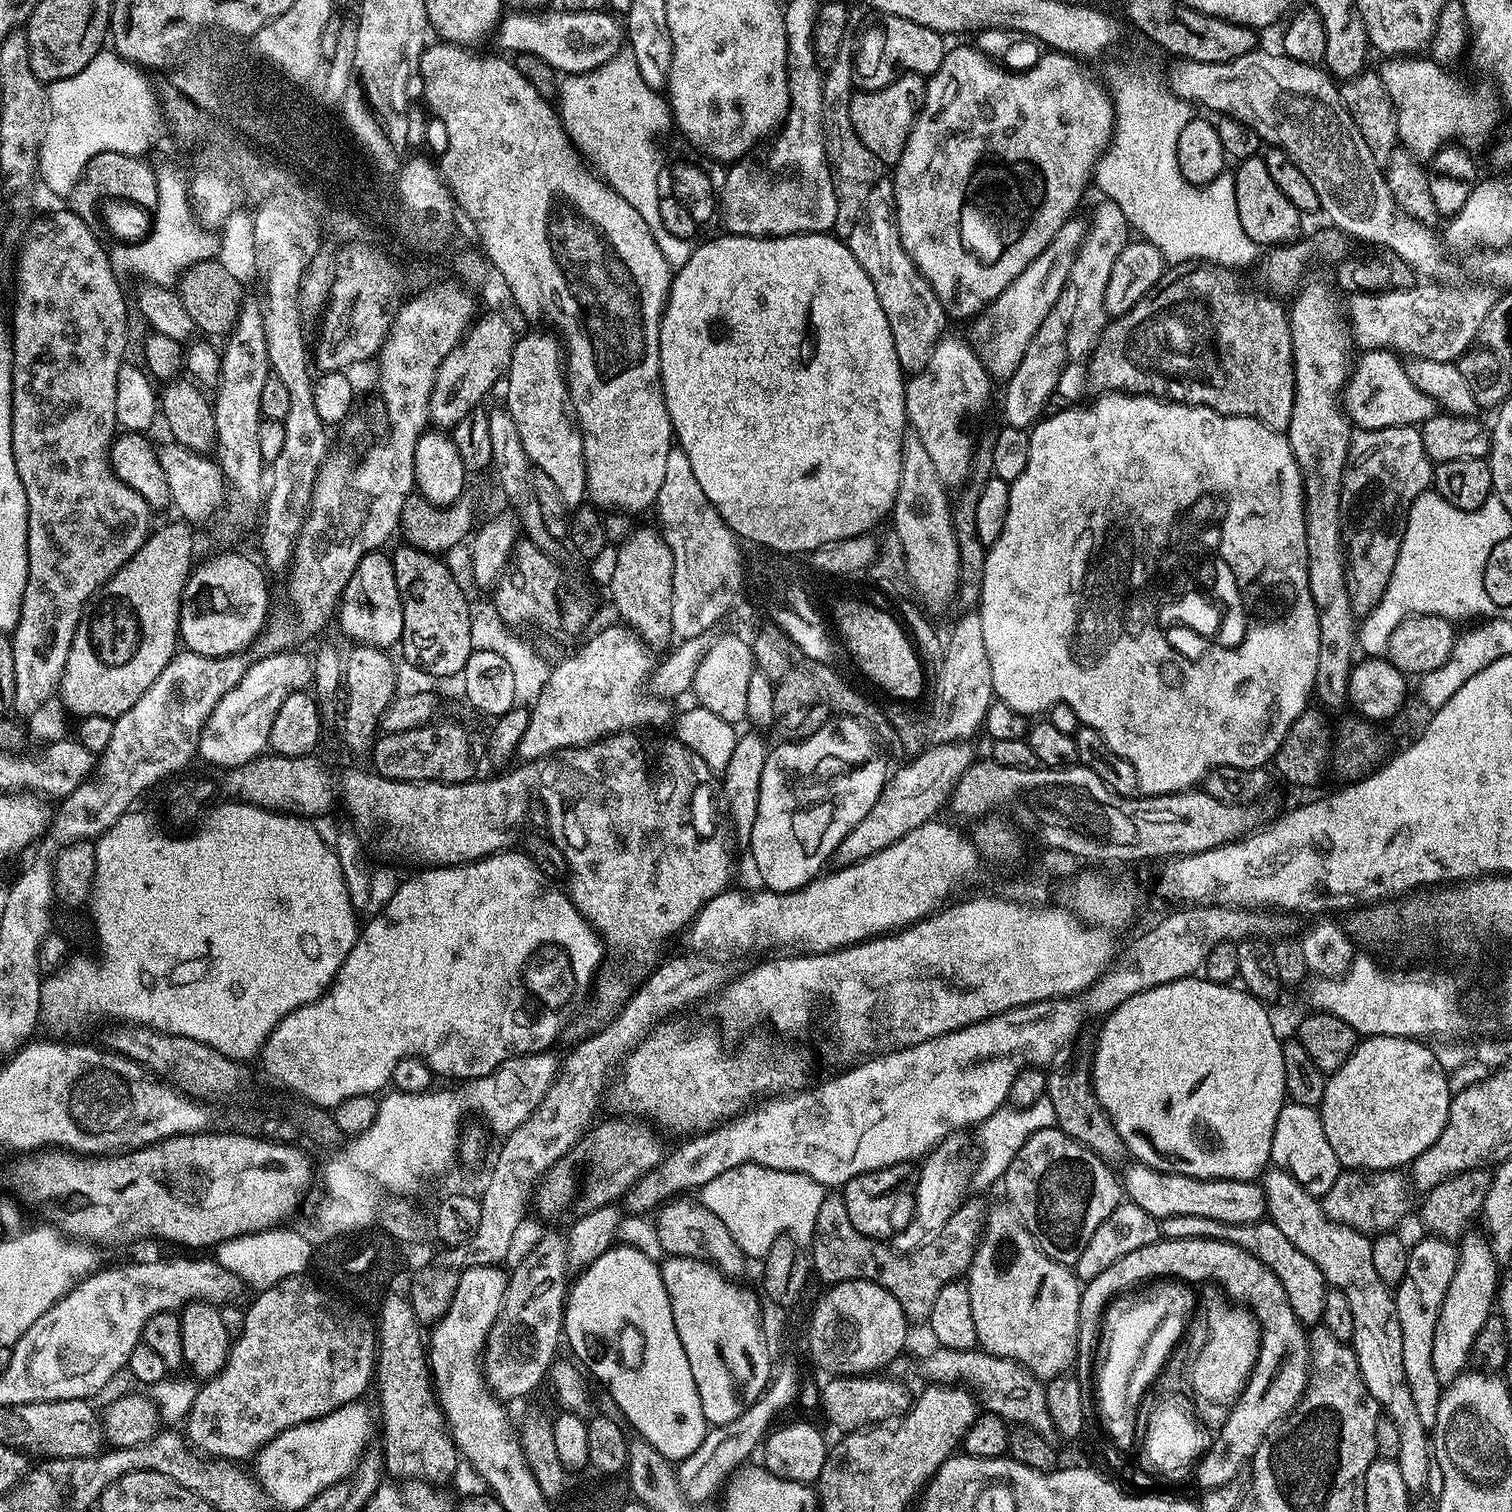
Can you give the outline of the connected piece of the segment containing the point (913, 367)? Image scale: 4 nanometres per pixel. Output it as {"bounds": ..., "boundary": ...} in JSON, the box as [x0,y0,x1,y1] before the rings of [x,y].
{"bounds":[846,178,946,374],"boundary":[[[881,178],[874,182],[870,194],[866,194],[860,221],[846,238],[846,243],[854,258],[858,258],[858,266],[862,266],[870,282],[874,282],[878,302],[882,302],[886,322],[890,322],[890,334],[894,338],[894,350],[898,354],[901,368],[908,374],[920,372],[936,341],[945,331],[946,313],[942,302],[938,302],[938,294],[934,294],[930,282],[926,282],[926,278],[916,269],[915,262],[902,246],[902,238],[896,225],[896,199],[891,179]]]}

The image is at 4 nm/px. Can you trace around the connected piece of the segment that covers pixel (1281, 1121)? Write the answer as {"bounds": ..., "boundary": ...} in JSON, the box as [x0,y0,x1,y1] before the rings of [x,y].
{"bounds":[1271,1102,1342,1198],"boundary":[[[1291,1102],[1285,1103],[1274,1126],[1271,1163],[1289,1172],[1311,1196],[1317,1198],[1322,1198],[1328,1193],[1330,1186],[1334,1186],[1342,1171],[1338,1154],[1334,1154],[1330,1141],[1326,1138],[1319,1111]]]}

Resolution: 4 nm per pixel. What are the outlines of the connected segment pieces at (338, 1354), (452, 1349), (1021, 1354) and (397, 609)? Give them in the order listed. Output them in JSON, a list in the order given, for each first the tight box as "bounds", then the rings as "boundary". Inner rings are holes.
[{"bounds":[186,1275,376,1462],"boundary":[[[303,1275],[291,1276],[274,1286],[263,1289],[257,1295],[260,1297],[249,1306],[248,1313],[244,1316],[244,1325],[240,1328],[240,1337],[237,1335],[233,1339],[232,1347],[228,1350],[228,1360],[222,1366],[222,1370],[216,1376],[207,1377],[197,1387],[196,1397],[186,1417],[186,1423],[188,1423],[186,1440],[197,1453],[227,1462],[244,1462],[240,1460],[246,1459],[247,1456],[255,1457],[260,1449],[265,1448],[275,1436],[282,1434],[282,1430],[290,1430],[299,1424],[317,1420],[342,1406],[359,1401],[363,1397],[360,1395],[370,1388],[373,1383],[373,1369],[376,1366],[376,1329],[373,1321],[371,1319],[360,1320],[360,1314],[359,1316],[348,1316],[348,1312],[344,1312],[344,1308],[336,1308],[336,1304],[332,1304],[332,1300],[324,1300],[324,1296],[320,1296],[321,1285],[319,1283],[311,1284],[310,1281],[304,1279],[308,1278]]]},{"bounds":[426,1265,524,1501],"boundary":[[[490,1265],[463,1269],[450,1306],[444,1316],[431,1325],[432,1337],[429,1335],[426,1340],[431,1382],[447,1434],[459,1455],[465,1461],[468,1459],[469,1466],[488,1483],[487,1491],[498,1501],[508,1496],[508,1468],[524,1460],[520,1433],[514,1427],[514,1420],[508,1417],[504,1409],[507,1407],[489,1388],[482,1367],[484,1344],[504,1297],[506,1276],[500,1271],[499,1267]]]},{"bounds":[966,1203,1081,1382],"boundary":[[[1011,1203],[988,1208],[976,1253],[966,1273],[974,1309],[977,1345],[992,1356],[1017,1360],[1047,1382],[1076,1363],[1081,1281],[1067,1264],[1054,1262],[1038,1246]]]},{"bounds":[338,551,402,650],"boundary":[[[387,551],[368,552],[358,562],[350,582],[344,587],[338,603],[340,628],[357,644],[370,644],[385,650],[399,645],[402,634],[402,598],[398,594],[398,582],[394,578],[394,566]]]}]

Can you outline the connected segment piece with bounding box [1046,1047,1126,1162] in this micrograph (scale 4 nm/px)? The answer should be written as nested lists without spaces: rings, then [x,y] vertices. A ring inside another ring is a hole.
[[[1091,1047],[1075,1048],[1067,1053],[1069,1056],[1065,1064],[1057,1063],[1051,1069],[1053,1072],[1047,1073],[1046,1104],[1052,1107],[1052,1116],[1056,1119],[1053,1120],[1055,1127],[1078,1143],[1084,1144],[1101,1160],[1113,1162],[1112,1160],[1118,1159],[1120,1155],[1125,1155],[1126,1149],[1114,1122],[1109,1118],[1106,1109],[1100,1105],[1100,1099],[1096,1097],[1096,1087],[1092,1084],[1094,1052]]]

